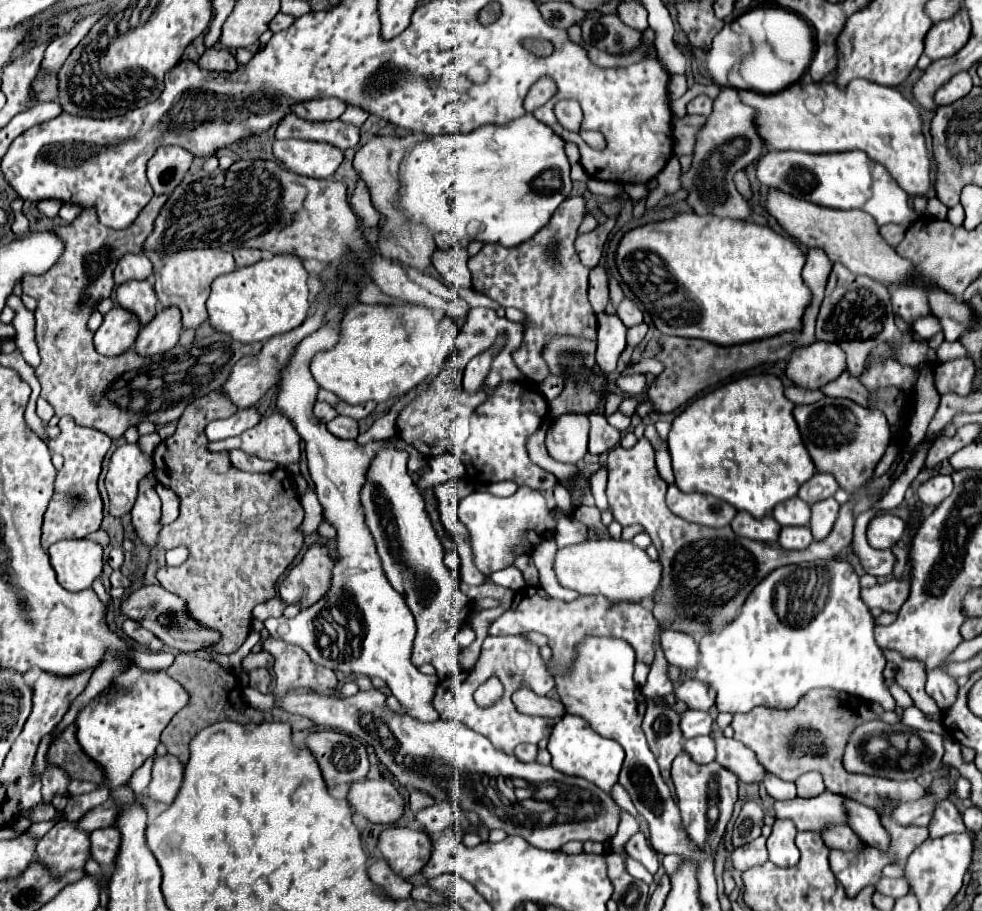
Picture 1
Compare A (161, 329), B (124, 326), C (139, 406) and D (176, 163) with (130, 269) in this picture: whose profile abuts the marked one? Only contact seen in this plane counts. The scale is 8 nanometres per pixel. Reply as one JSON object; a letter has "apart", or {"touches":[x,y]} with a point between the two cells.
{"A":"apart","B":"apart","C":{"touches":[118,262]},"D":"apart"}

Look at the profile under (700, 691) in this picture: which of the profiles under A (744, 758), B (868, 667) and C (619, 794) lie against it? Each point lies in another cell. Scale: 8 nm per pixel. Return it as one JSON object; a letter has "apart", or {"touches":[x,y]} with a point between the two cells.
{"A":"apart","B":{"touches":[709,684]},"C":"apart"}

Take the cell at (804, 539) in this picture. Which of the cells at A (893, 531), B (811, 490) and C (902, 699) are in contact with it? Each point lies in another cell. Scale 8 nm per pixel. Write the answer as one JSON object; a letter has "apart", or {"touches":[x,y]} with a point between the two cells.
{"A":"apart","B":"apart","C":"apart"}

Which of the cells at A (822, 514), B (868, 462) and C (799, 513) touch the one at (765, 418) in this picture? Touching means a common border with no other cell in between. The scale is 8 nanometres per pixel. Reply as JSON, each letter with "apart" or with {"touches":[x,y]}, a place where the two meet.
{"A":"apart","B":{"touches":[802,439]},"C":{"touches":[780,502]}}

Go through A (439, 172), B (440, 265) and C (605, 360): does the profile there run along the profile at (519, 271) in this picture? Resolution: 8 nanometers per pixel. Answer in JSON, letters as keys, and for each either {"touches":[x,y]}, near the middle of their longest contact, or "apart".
{"A":{"touches":[534,234]},"B":{"touches":[469,272]},"C":{"touches":[596,327]}}

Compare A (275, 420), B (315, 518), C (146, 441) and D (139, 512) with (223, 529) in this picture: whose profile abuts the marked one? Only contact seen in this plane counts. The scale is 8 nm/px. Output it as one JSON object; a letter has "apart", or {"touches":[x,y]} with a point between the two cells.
{"A":{"touches":[214,452]},"B":{"touches":[304,516]},"C":{"touches":[154,449]},"D":{"touches":[157,536]}}

